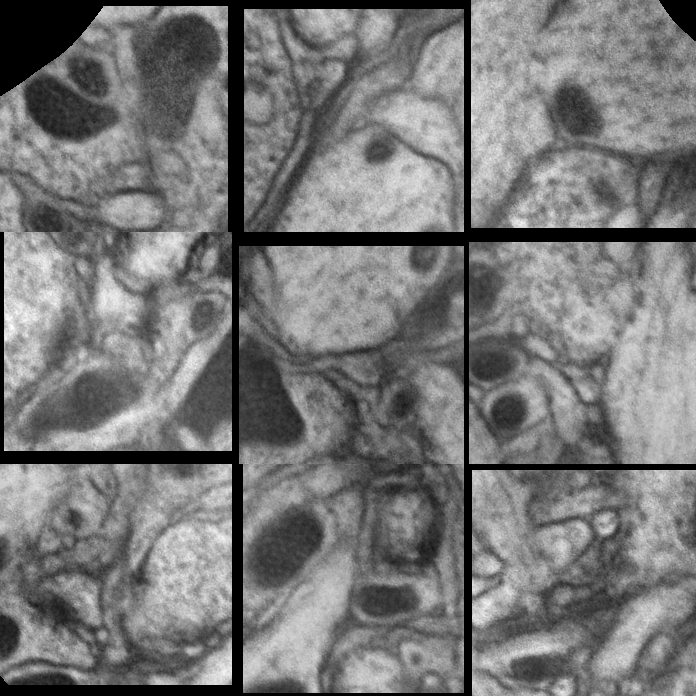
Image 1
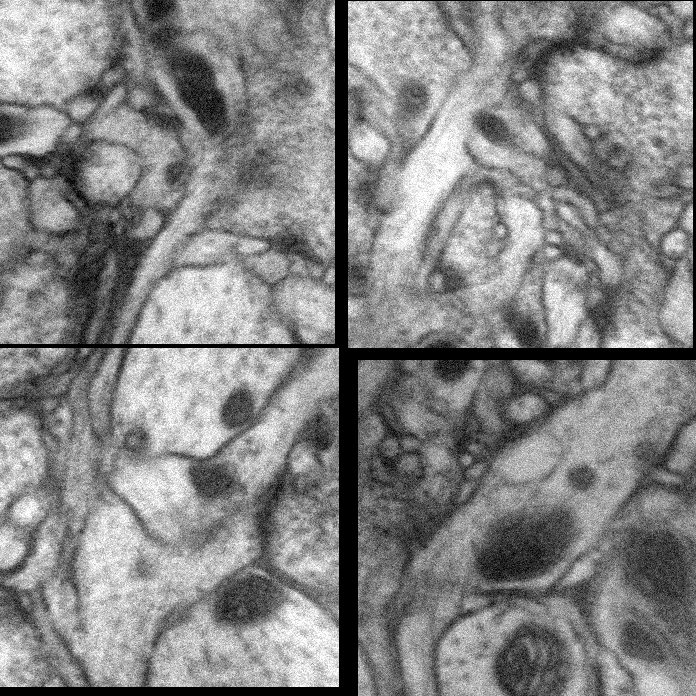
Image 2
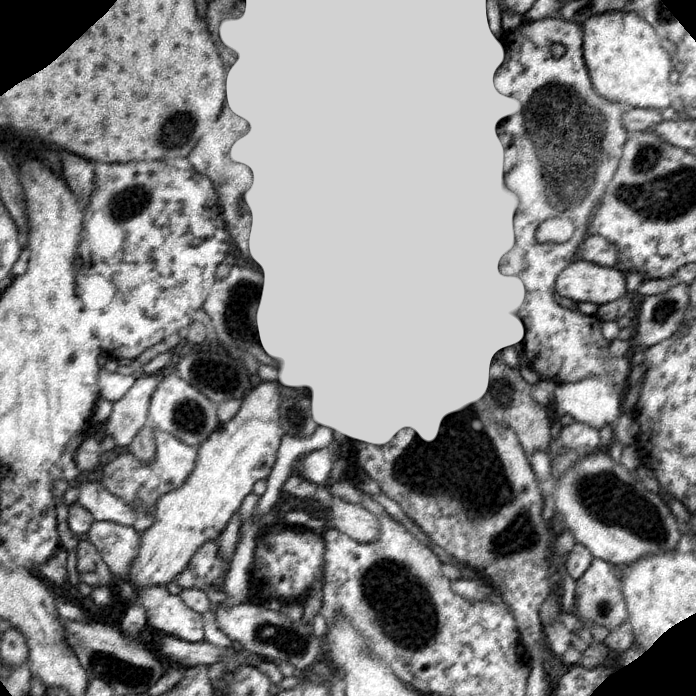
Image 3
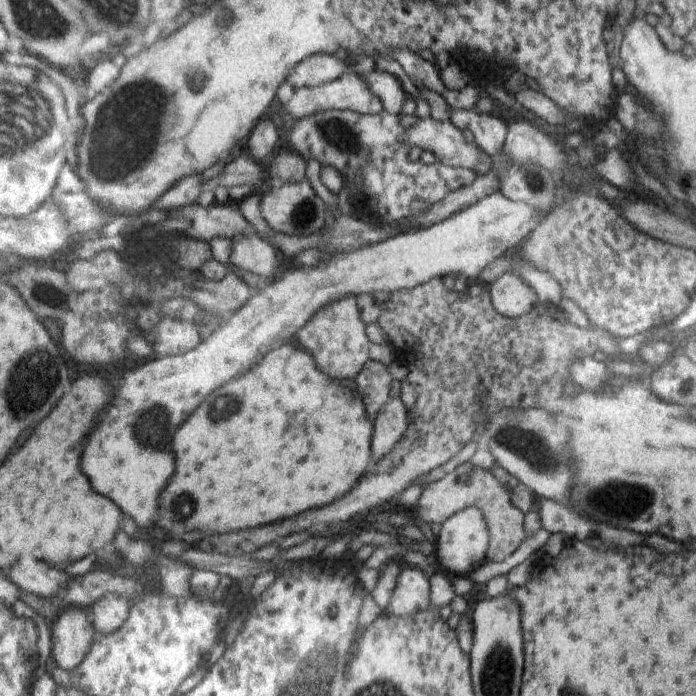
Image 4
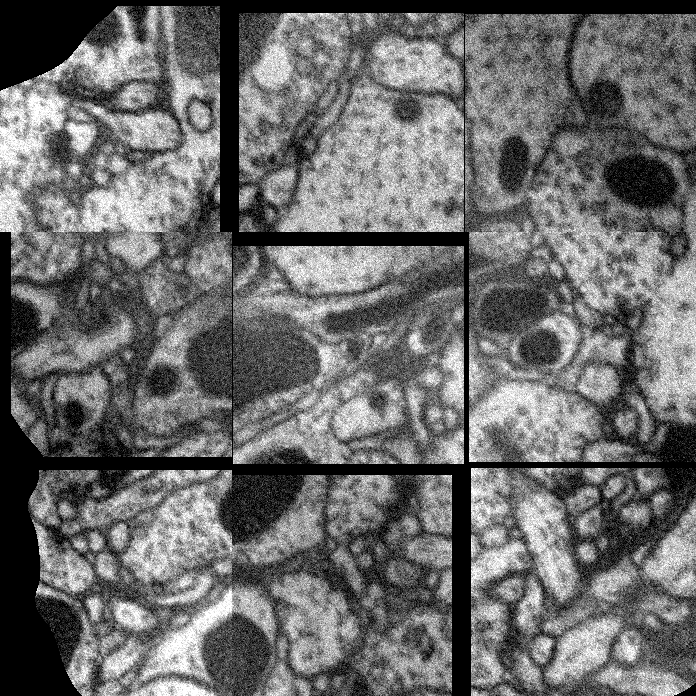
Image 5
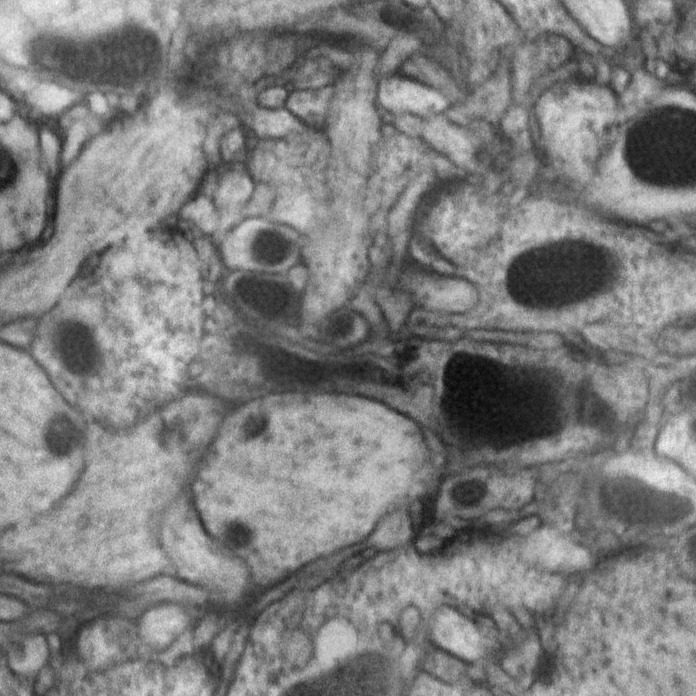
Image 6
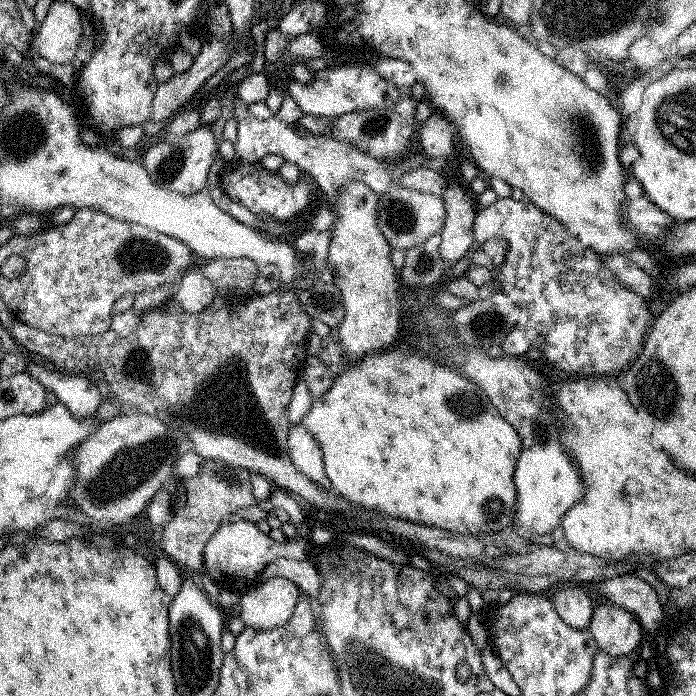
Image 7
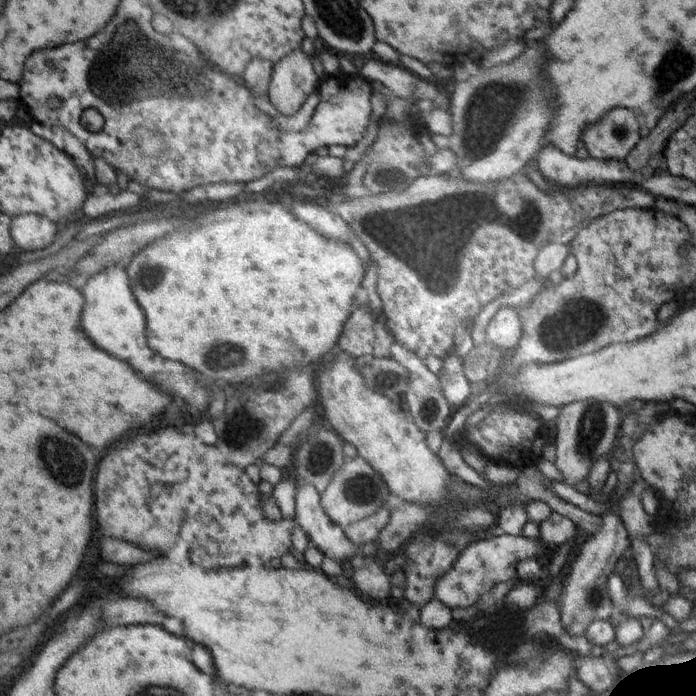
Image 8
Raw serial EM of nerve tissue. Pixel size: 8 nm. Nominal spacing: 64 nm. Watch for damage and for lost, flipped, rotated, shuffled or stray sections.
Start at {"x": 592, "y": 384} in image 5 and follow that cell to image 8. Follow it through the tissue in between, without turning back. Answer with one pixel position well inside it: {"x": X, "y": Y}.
{"x": 332, "y": 541}

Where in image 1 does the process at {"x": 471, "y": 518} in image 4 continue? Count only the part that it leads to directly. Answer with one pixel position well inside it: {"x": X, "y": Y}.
{"x": 173, "y": 62}

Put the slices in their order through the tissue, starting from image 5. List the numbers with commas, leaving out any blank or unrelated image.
5, 6, 3, 1, 8, 7, 2, 4

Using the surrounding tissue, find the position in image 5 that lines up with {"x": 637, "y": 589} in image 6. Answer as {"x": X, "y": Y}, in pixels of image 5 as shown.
{"x": 48, "y": 248}

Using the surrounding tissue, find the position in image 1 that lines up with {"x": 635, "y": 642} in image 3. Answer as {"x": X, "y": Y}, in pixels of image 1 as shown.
{"x": 31, "y": 542}

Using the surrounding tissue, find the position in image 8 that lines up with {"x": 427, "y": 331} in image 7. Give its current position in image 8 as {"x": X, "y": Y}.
{"x": 287, "y": 402}

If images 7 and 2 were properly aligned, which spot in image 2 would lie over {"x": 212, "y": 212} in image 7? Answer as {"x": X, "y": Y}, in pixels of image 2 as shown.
{"x": 451, "y": 172}

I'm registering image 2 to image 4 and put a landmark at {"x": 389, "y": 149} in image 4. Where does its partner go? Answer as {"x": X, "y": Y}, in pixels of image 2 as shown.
{"x": 509, "y": 269}

